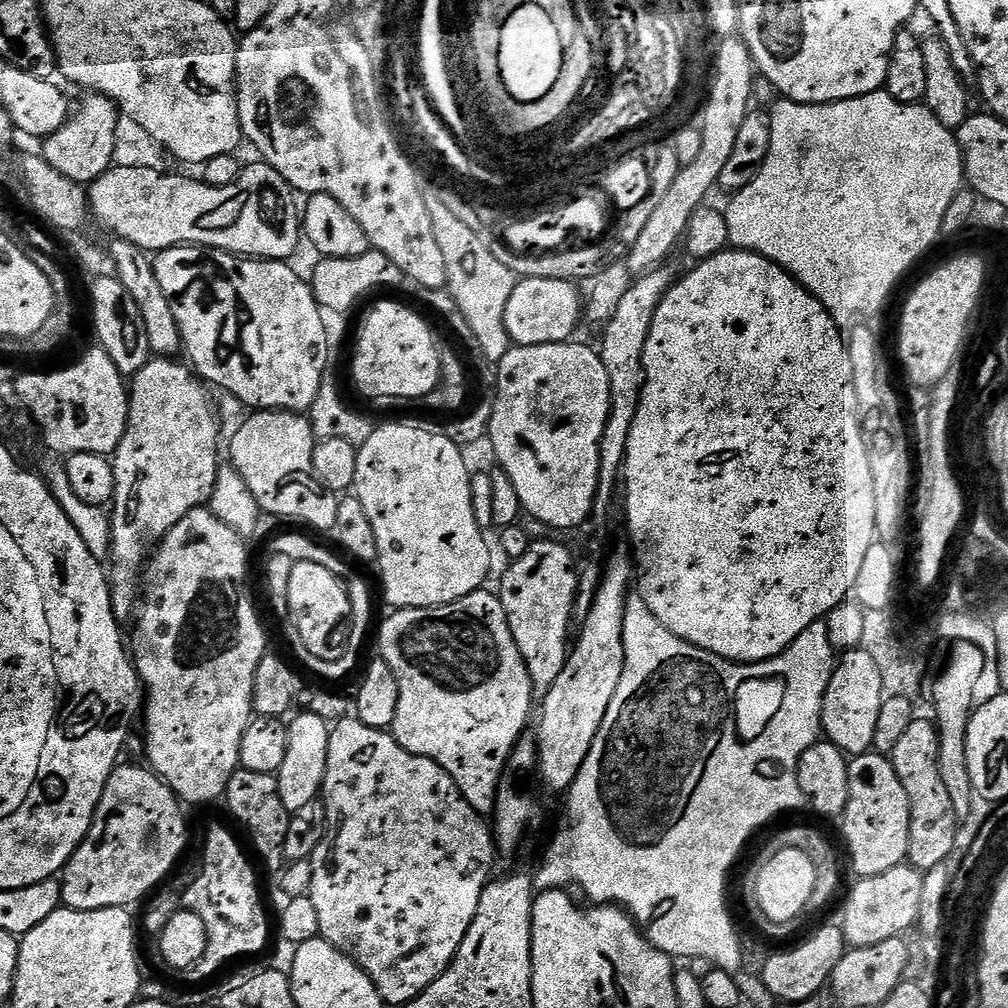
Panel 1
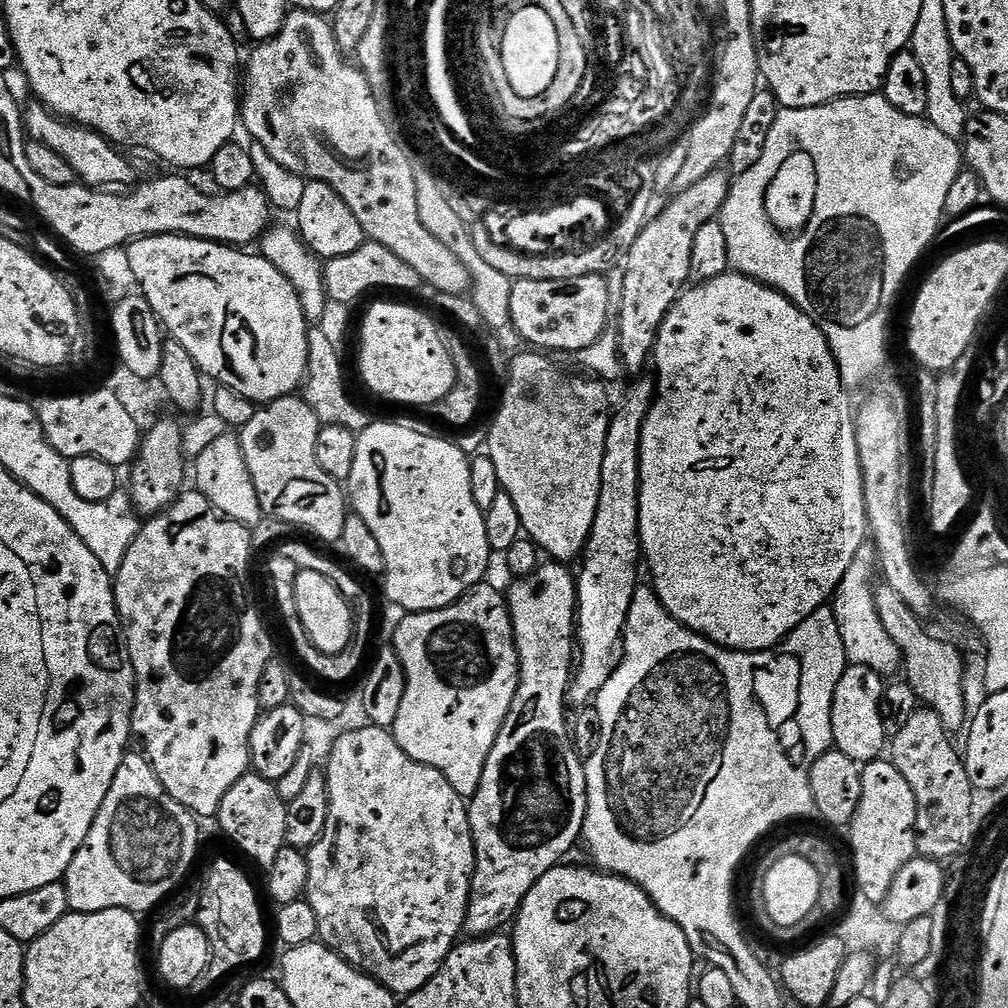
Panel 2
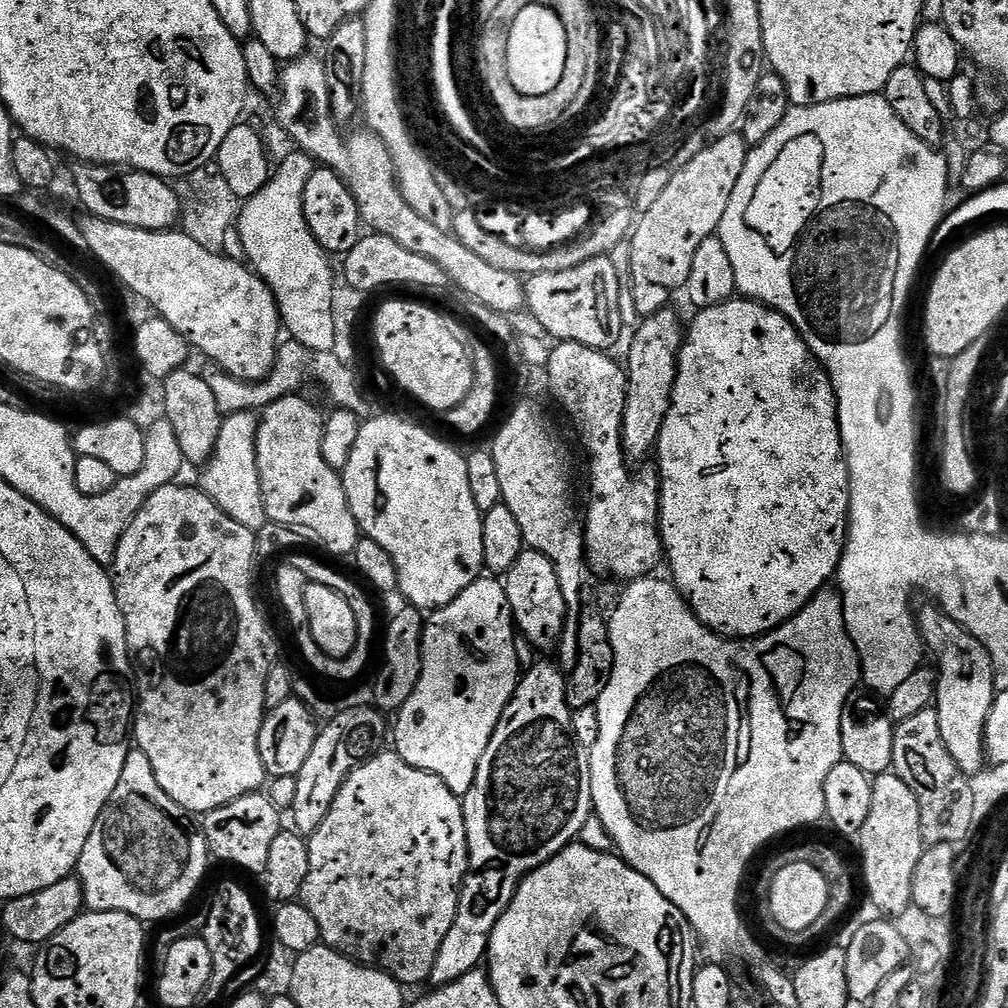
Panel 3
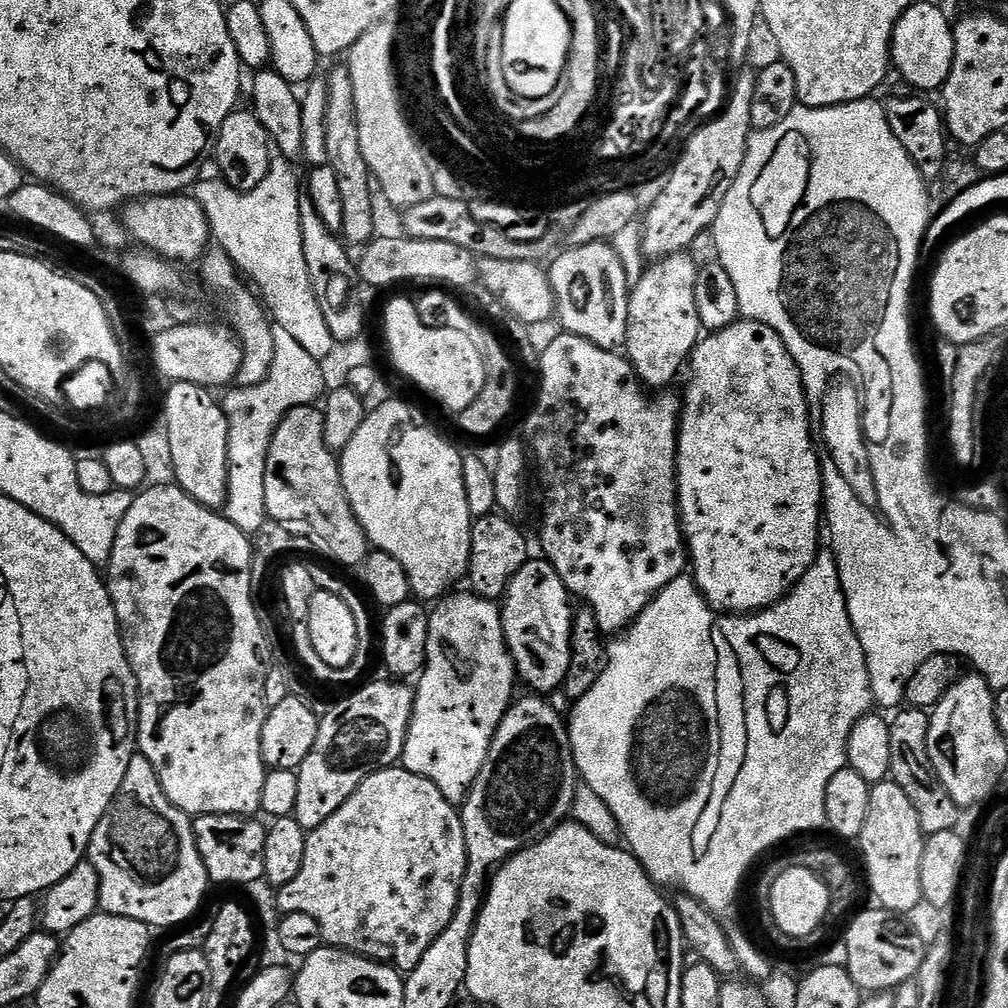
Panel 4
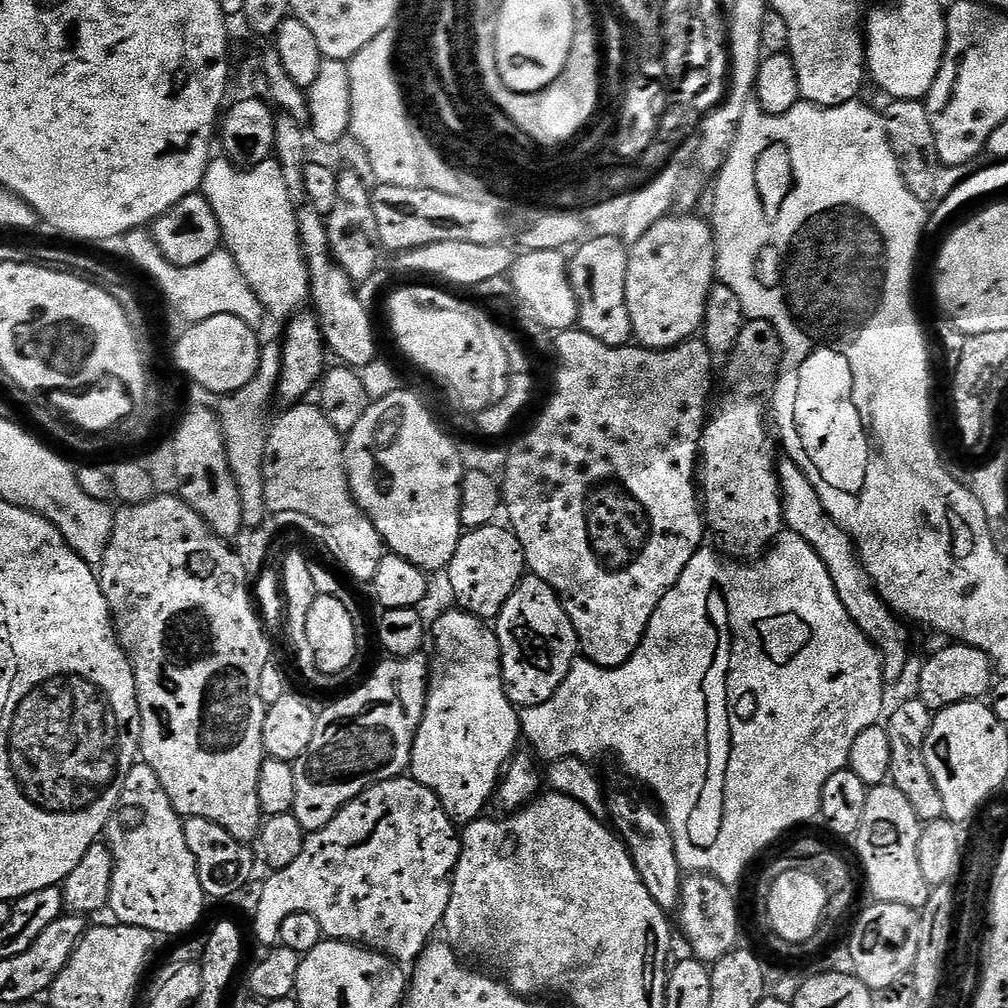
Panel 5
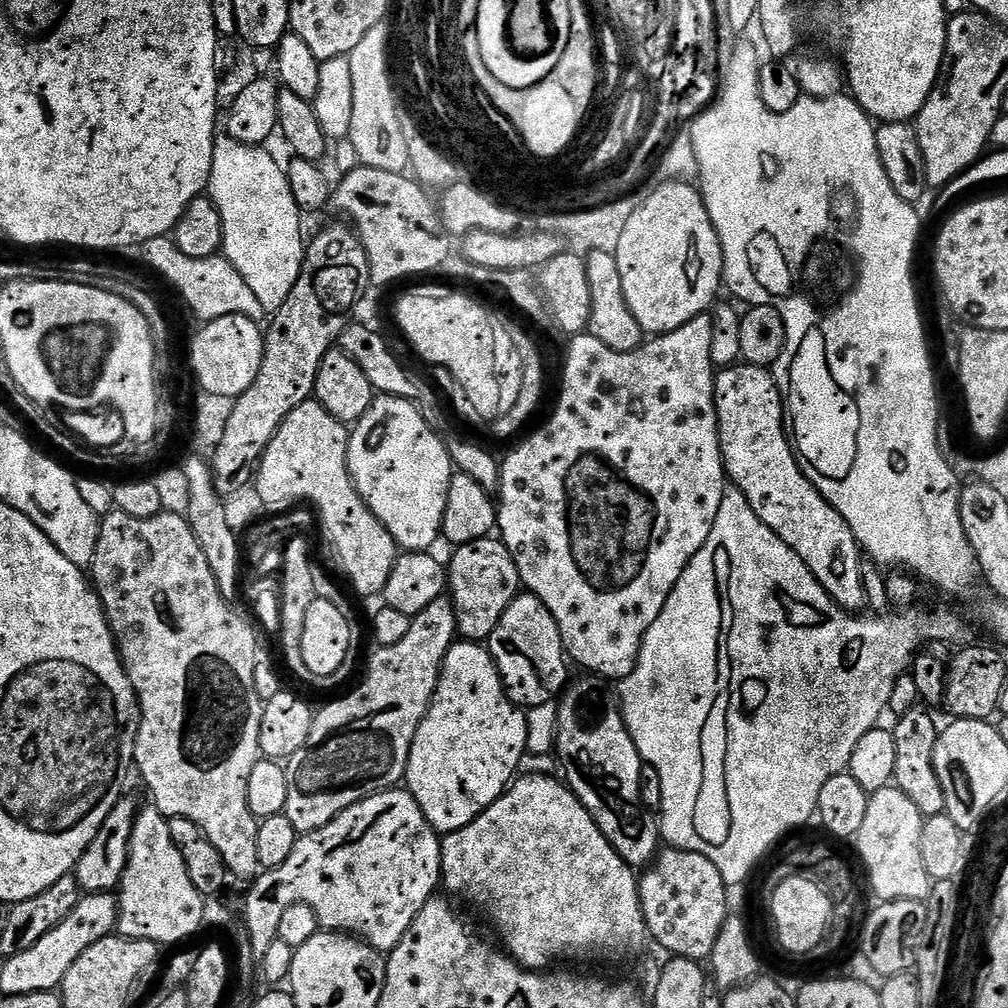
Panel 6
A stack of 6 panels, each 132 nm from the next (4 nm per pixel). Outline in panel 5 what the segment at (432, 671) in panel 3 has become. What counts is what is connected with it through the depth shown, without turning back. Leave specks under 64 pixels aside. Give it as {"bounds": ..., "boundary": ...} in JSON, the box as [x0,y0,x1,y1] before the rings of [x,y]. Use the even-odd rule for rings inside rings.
{"bounds":[410,611,522,826],"boundary":[[[455,611],[442,613],[436,625],[430,628],[430,640],[436,643],[436,656],[440,659],[440,681],[437,684],[435,681],[428,693],[428,704],[412,747],[410,775],[436,795],[452,821],[467,826],[485,815],[488,799],[491,796],[493,799],[504,769],[517,755],[516,743],[521,743],[522,733],[520,712],[509,698],[504,682],[504,667],[493,625],[469,612]]]}

